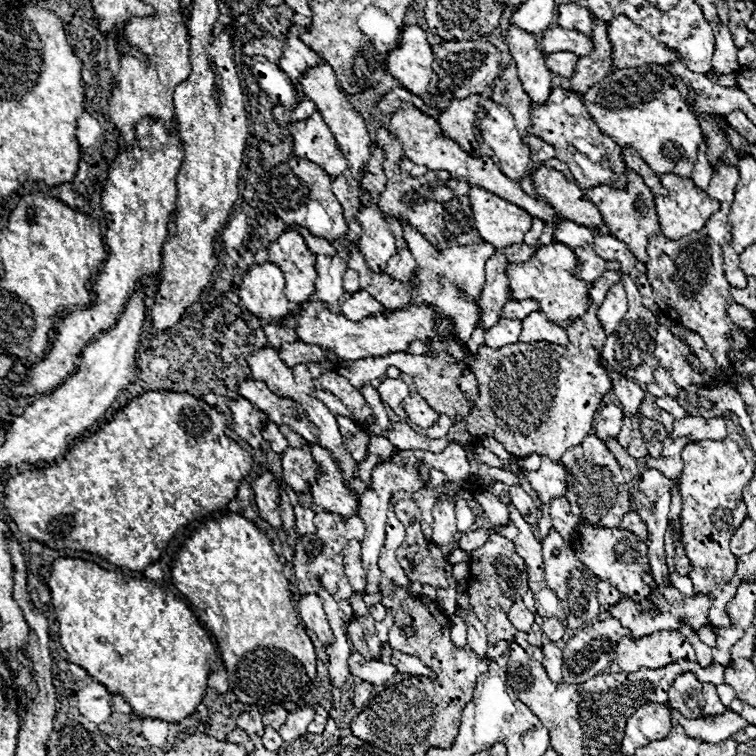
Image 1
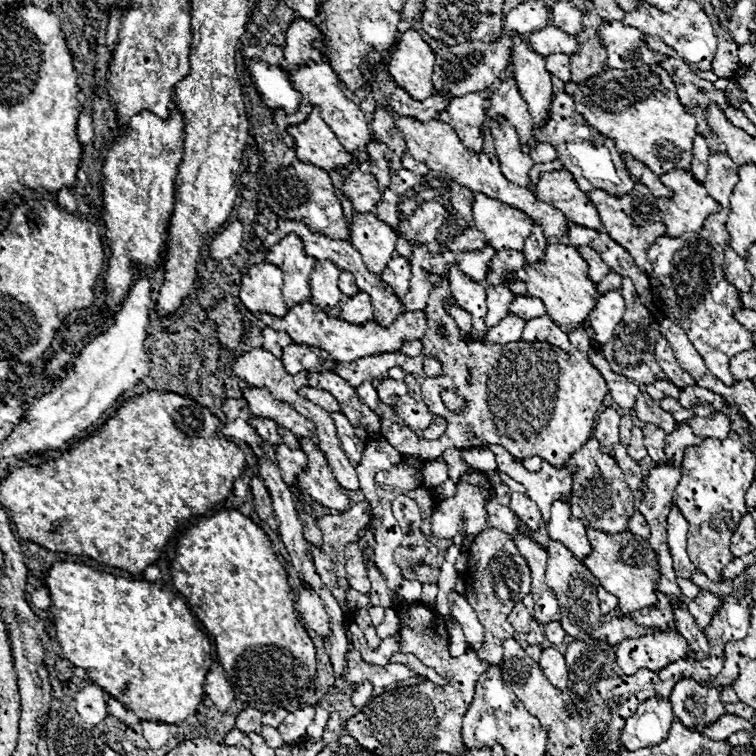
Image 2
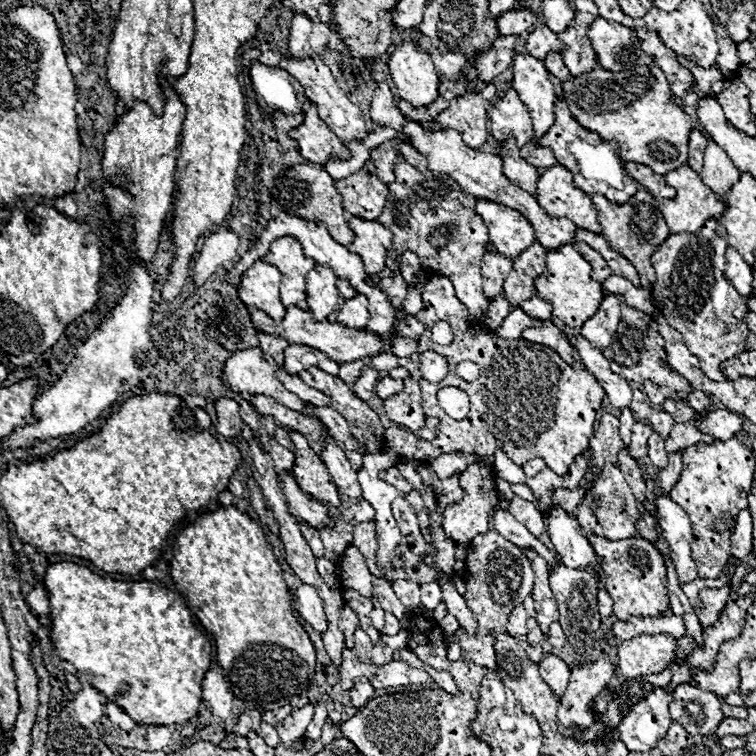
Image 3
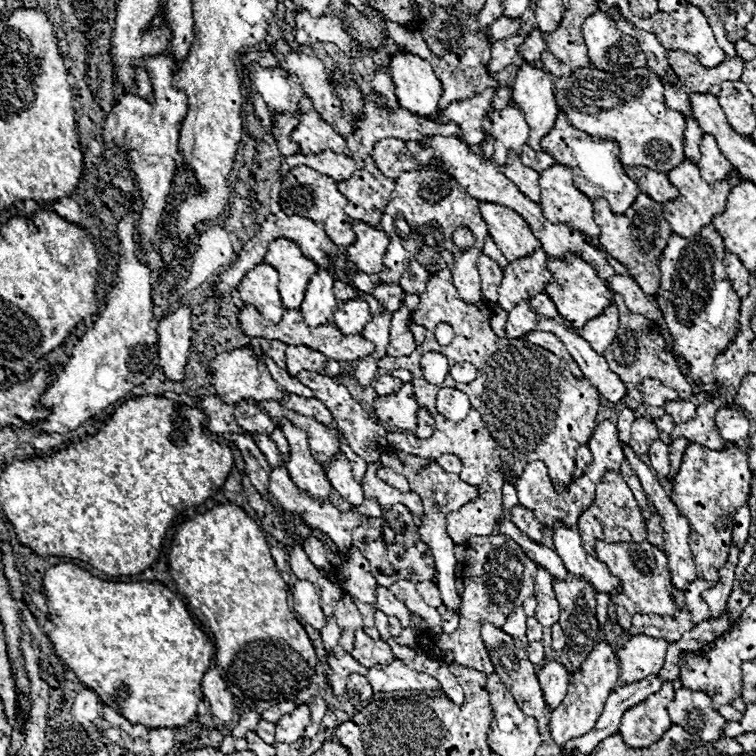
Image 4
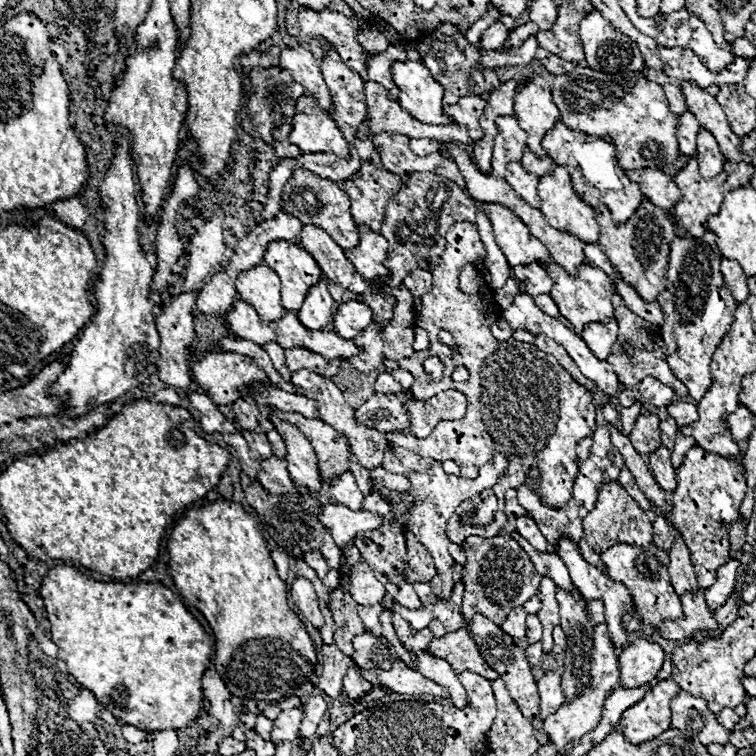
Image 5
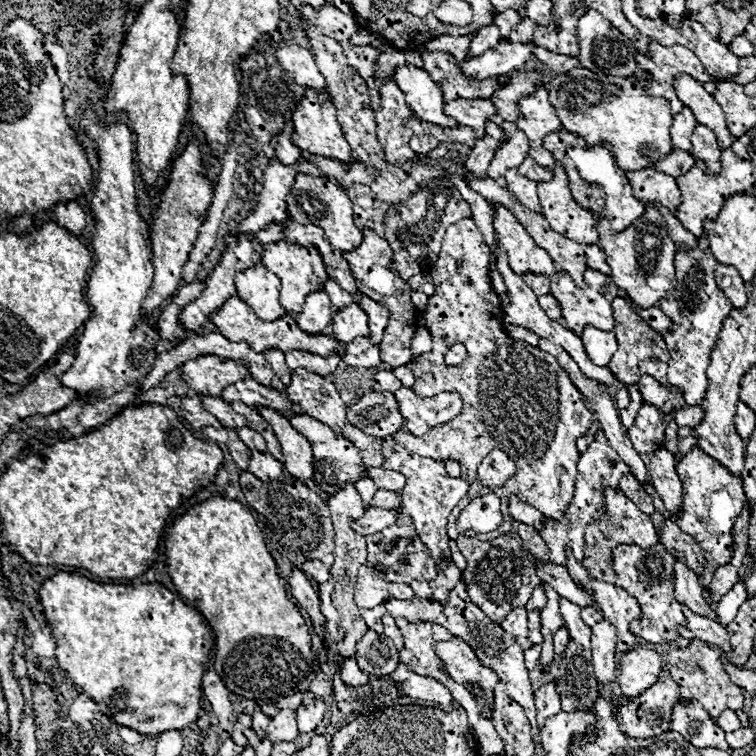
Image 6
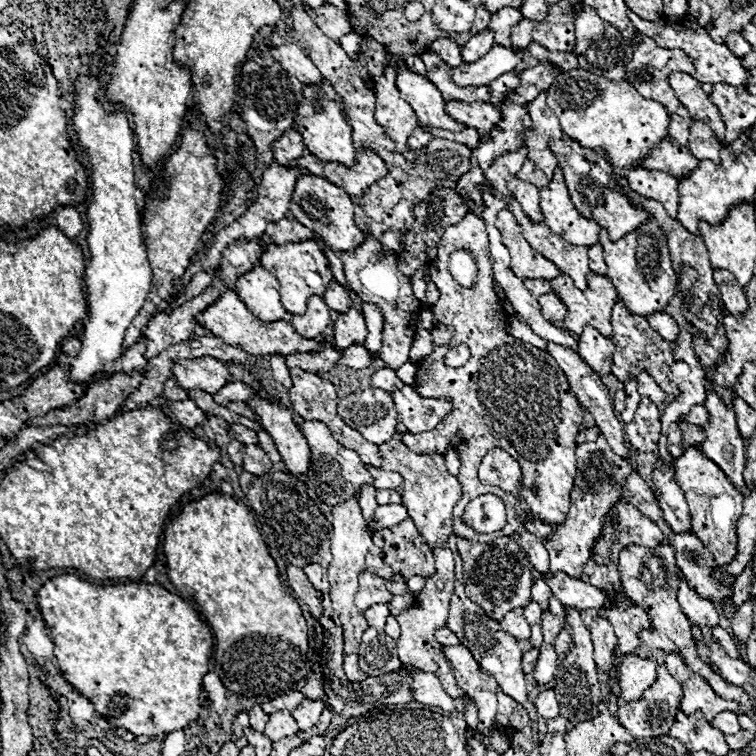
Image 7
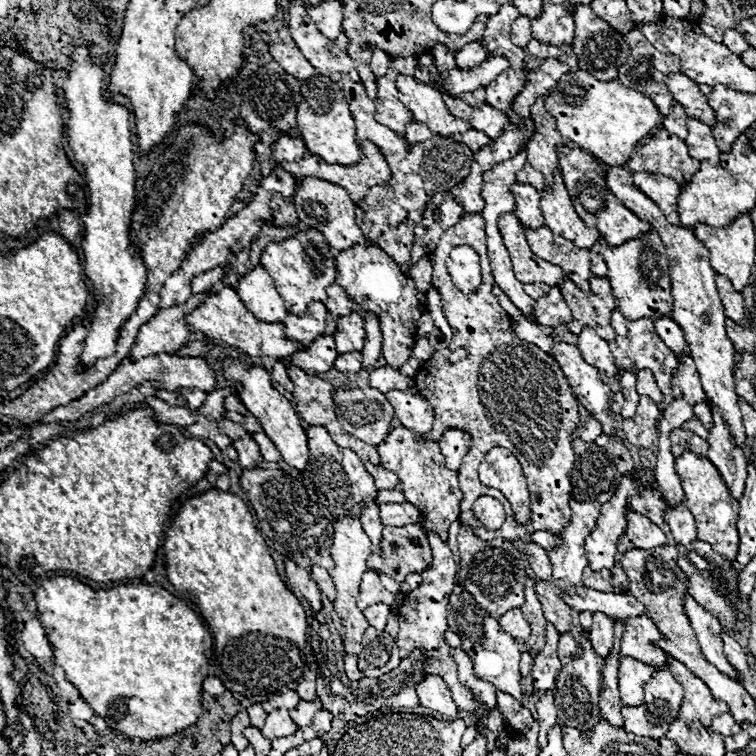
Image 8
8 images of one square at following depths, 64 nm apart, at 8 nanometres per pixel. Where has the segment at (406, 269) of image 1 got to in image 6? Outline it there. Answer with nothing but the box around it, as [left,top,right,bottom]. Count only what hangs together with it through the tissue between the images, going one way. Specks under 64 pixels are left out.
[360,296,388,344]

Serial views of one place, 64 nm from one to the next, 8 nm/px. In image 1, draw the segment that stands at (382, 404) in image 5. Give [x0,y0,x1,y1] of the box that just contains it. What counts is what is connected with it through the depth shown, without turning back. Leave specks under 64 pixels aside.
[400,374,438,428]

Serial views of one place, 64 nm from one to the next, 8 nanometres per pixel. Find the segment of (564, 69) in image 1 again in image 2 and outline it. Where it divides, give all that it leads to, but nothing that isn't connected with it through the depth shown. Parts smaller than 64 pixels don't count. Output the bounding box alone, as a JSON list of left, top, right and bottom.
[546,54,570,82]

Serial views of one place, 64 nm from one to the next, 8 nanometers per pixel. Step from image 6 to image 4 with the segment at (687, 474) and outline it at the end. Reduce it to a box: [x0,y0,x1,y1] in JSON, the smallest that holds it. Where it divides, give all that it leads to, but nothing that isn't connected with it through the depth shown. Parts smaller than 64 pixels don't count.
[670,444,752,582]

